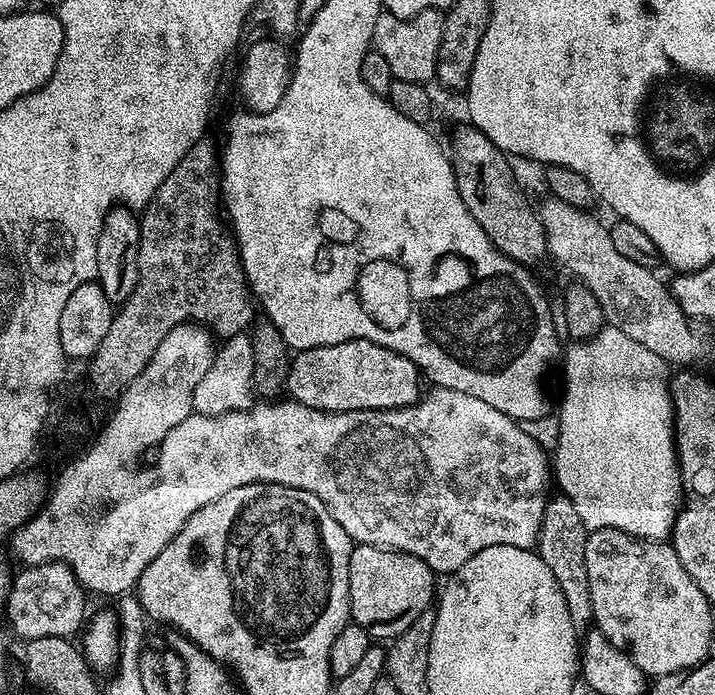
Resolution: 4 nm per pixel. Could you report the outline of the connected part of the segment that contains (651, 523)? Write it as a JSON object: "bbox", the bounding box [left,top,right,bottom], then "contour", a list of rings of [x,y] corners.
{"bbox":[554,326,682,541],"contour":[[[605,326],[600,331],[593,334],[588,339],[581,339],[579,342],[573,343],[573,348],[563,353],[562,364],[564,360],[564,401],[560,404],[560,433],[556,436],[556,456],[554,452],[554,480],[561,484],[563,495],[570,498],[570,502],[574,502],[574,510],[578,510],[578,518],[582,518],[582,522],[588,527],[589,532],[597,532],[603,528],[616,528],[620,532],[625,532],[628,536],[637,536],[639,540],[659,540],[667,541],[672,534],[672,527],[676,521],[676,514],[680,510],[682,503],[682,485],[680,482],[680,466],[676,462],[676,442],[674,439],[674,413],[672,410],[672,396],[670,393],[670,365],[667,361],[654,354],[654,350],[646,350],[646,346],[642,346],[638,342],[634,342],[634,338],[630,338],[630,334],[626,334],[622,330],[611,326]]]}

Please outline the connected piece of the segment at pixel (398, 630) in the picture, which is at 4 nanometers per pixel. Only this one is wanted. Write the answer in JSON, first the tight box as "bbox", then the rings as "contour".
{"bbox":[348,544,438,642],"contour":[[[356,544],[350,554],[350,594],[348,610],[351,623],[362,626],[369,636],[380,642],[391,642],[403,634],[406,629],[434,604],[434,593],[438,588],[438,580],[432,568],[422,562],[422,558],[414,558],[405,552],[394,552],[390,548],[376,548],[373,544]]]}

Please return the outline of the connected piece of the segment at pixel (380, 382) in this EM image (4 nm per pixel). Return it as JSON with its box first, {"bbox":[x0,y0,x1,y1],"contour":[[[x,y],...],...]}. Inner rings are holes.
{"bbox":[287,340,422,412],"contour":[[[347,340],[334,346],[301,348],[293,355],[288,375],[287,395],[302,406],[310,406],[323,412],[349,412],[350,410],[382,410],[383,408],[405,408],[416,403],[422,395],[422,373],[402,354],[386,350],[369,340]]]}

